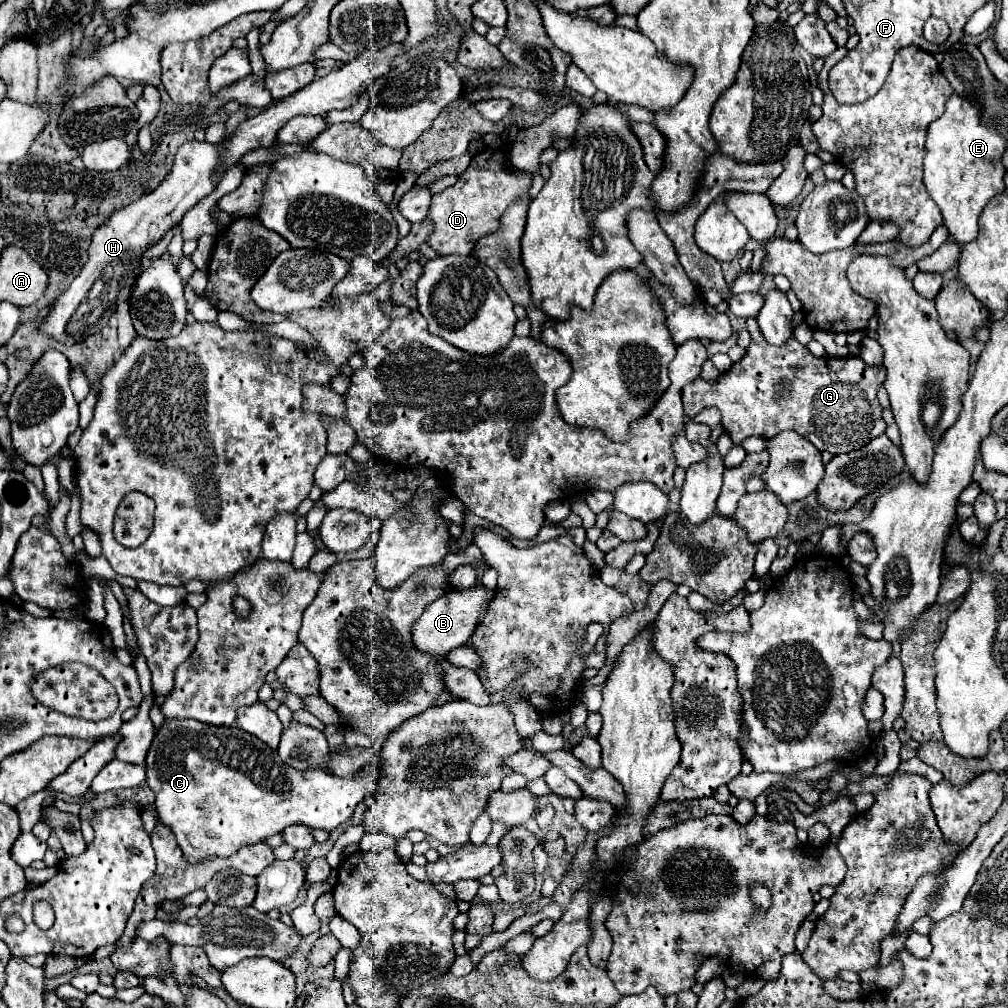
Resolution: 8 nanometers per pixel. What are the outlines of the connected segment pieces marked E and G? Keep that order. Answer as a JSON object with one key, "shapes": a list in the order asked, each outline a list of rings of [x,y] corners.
{"shapes":[[[[951,95],[945,113],[931,123],[927,135],[925,155],[925,187],[929,197],[943,213],[943,223],[949,229],[949,237],[965,245],[977,239],[977,219],[987,201],[1005,191],[1005,171],[1001,165],[1001,153],[1007,143],[995,129],[981,125],[981,111],[967,99]]],[[[755,317],[747,319],[747,329],[751,333],[751,345],[747,347],[747,355],[733,363],[727,373],[723,373],[717,381],[717,393],[713,385],[713,399],[711,403],[721,411],[721,421],[725,431],[731,435],[733,443],[739,445],[745,437],[763,437],[771,439],[781,431],[797,431],[805,439],[809,439],[819,451],[829,451],[831,455],[851,453],[871,439],[885,433],[885,421],[881,419],[881,405],[875,397],[879,385],[885,381],[885,367],[869,367],[859,357],[845,357],[833,359],[823,357],[815,359],[805,345],[801,345],[795,335],[789,337],[783,345],[771,345],[763,339]]]]}

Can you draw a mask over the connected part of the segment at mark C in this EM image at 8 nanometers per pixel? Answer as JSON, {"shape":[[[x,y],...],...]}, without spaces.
{"shape":[[[167,719],[157,731],[145,759],[147,785],[155,793],[155,809],[159,819],[169,825],[177,843],[191,863],[207,857],[229,857],[241,845],[267,839],[287,825],[301,823],[313,829],[333,831],[345,823],[359,801],[379,789],[381,773],[363,773],[361,769],[349,777],[337,777],[325,769],[297,771],[283,763],[275,749],[239,727],[217,727],[195,719]]]}

